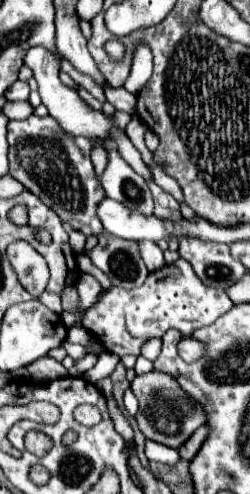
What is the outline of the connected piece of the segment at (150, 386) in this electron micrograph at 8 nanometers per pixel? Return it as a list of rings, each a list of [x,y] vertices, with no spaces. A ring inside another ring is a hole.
[[[152,370],[148,374],[136,376],[130,388],[140,402],[140,410],[136,414],[138,428],[148,440],[166,444],[170,448],[180,448],[190,438],[190,434],[204,424],[202,408],[194,406],[194,402],[190,402],[190,398],[186,398],[186,394],[182,394],[182,390],[178,390],[178,386],[174,386],[174,382],[166,378],[166,374],[158,374]],[[180,400],[182,400],[182,406],[180,406]]]

